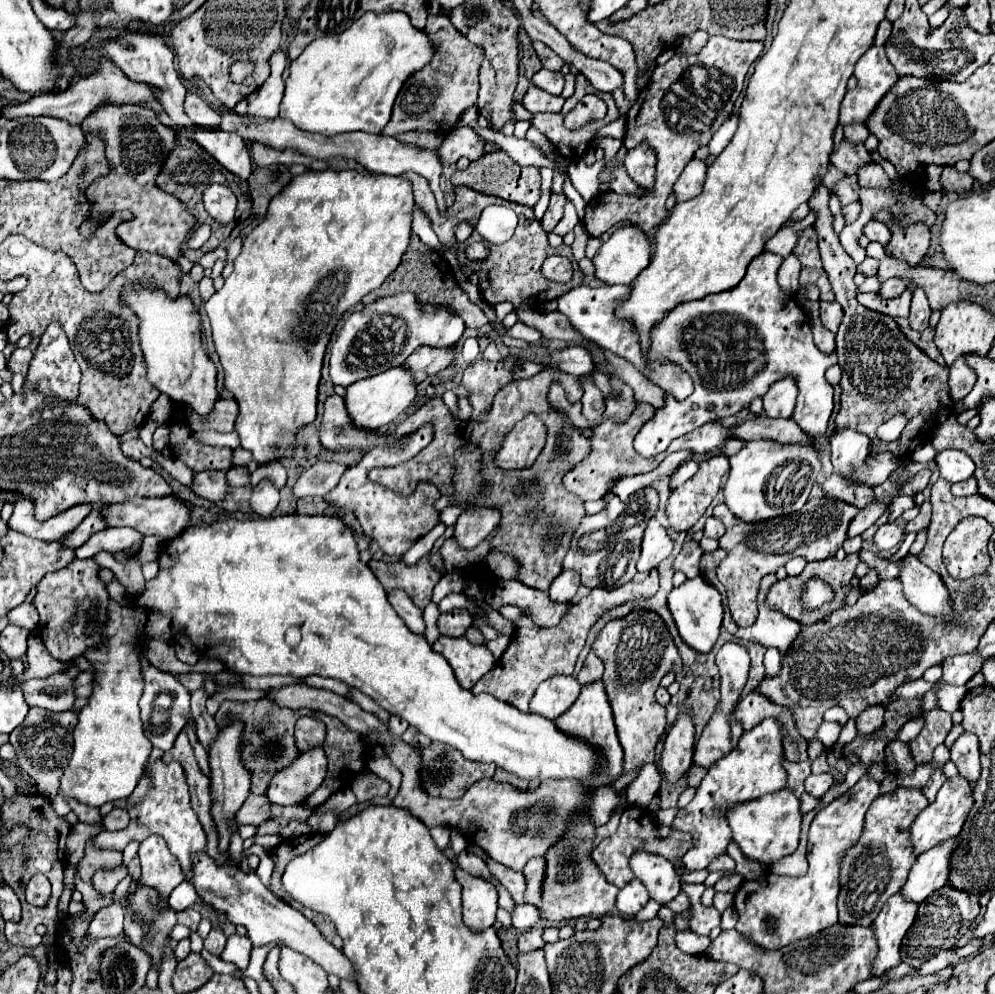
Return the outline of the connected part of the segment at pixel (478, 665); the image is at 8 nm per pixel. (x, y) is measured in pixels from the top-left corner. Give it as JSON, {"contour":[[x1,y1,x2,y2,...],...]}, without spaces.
{"contour":[[439,636,433,650,447,658,463,688,473,688,475,682,495,666,491,652,485,646,469,644,467,638]]}

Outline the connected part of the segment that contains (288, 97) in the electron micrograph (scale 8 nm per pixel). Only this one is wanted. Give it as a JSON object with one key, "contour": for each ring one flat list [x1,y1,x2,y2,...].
{"contour":[[365,12,365,16,355,20,345,32,313,40,301,52,301,56,291,62,291,74,285,80,285,96,279,116,291,120,301,130,319,132,325,136,353,130,379,134,391,118,391,108,403,82,413,76,413,72,419,72,425,64,429,64,429,58,433,58,435,52,437,46,433,44,429,34,413,28,405,12]]}

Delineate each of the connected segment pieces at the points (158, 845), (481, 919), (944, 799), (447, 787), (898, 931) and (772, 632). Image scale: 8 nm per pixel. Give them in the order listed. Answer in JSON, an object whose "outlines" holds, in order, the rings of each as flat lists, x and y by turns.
{"outlines":[[[149,836,147,840,143,840,139,846,139,858,143,870,139,882,157,888,165,898,177,884,185,880,179,860,169,852,161,836]],[[457,868,457,880,463,886,463,922,473,932,491,928,497,912,497,890,483,878,475,878,469,872]],[[961,774,945,780,941,790,937,792,937,800,933,804,929,804,911,826,911,842,915,846,915,852,923,854,929,848,947,840,949,836,961,832,961,828,969,816,969,808,973,808,973,788,969,784,969,780,965,780]],[[433,742,427,748,421,748,421,756,423,756,423,766,421,766,421,780,423,780,423,788,431,794,431,796,443,796,443,798,461,798,469,786,473,786,477,780,483,778,493,778,495,772,495,764,481,764,481,762,471,762,467,758,461,756,461,752,453,750,451,746]],[[901,890,897,896,891,896,889,902,885,902,885,908,881,908,875,926,875,936,879,944,879,954,875,958,873,976,881,976,889,968,897,966,901,962,899,958,899,946,907,930,911,928,917,914,917,904,911,904,911,900,905,900,901,896]],[[769,574,769,576,765,576,765,580,761,580,761,590,759,590,761,596,757,598,757,602,761,602,761,606,759,606,757,622,753,626,749,626,749,628,737,626,727,612,723,616,723,628,741,640,755,642,755,644,761,644,765,648,773,646,783,656,785,652,789,652,793,638,797,638,801,634,803,626,799,622,787,618,785,614,781,614,777,610,769,610,765,606,765,592,769,590,769,586,773,586,773,582,777,582,775,574]]]}

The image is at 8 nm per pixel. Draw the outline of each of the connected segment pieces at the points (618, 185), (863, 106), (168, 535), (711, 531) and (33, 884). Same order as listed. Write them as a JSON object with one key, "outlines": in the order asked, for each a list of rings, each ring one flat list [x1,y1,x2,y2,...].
{"outlines":[[[623,166,613,170,613,180,609,184,611,184,611,190,617,192,617,194,643,194,641,186,627,176]],[[871,46,855,68,857,88,849,90,839,114,839,126,849,124,865,124,865,120,873,114,873,108,881,102,885,92,893,88,893,84,899,80,895,68,885,56,883,46]],[[175,496,139,498,139,500,129,500,123,504,105,506,105,520,109,526,131,526,145,536,159,536,163,540,171,540,187,528,187,524,191,522,191,510]],[[709,516,707,522,705,522,705,528,703,528,703,534,707,538,717,538,719,540,723,536,723,532,725,532,725,526,715,516]],[[35,874,27,884,27,902,33,906,45,906,51,894,51,884,45,874]]]}

